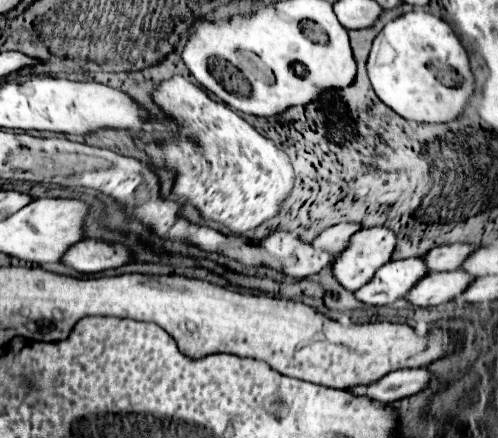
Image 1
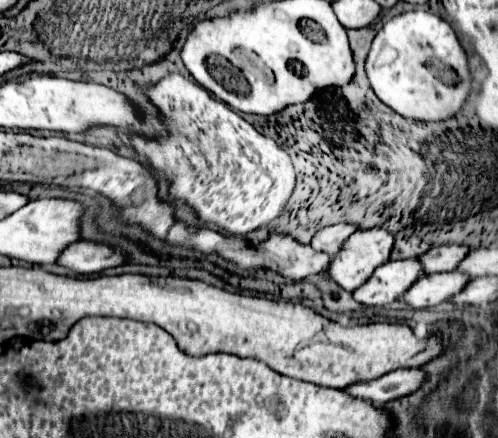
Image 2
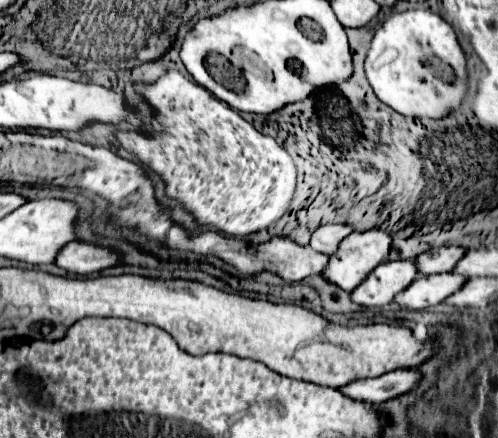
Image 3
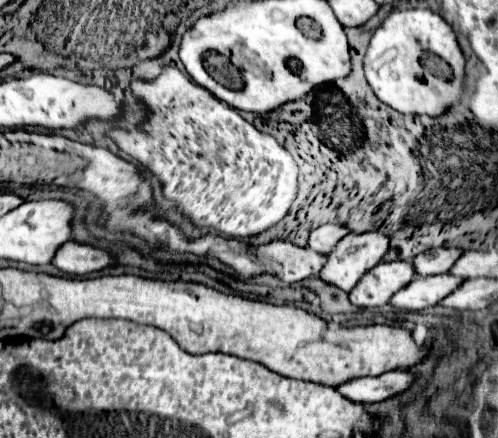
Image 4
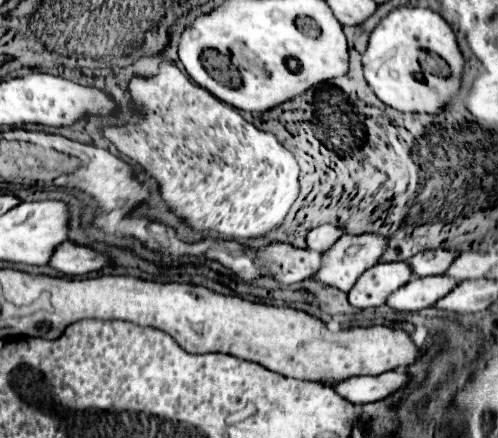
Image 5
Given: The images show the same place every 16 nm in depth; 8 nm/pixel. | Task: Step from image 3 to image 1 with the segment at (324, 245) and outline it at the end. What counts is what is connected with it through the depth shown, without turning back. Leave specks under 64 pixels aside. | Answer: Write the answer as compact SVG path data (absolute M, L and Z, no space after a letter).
M350 222L350 224L336 224L336 226L324 230L324 232L314 240L314 244L316 244L318 248L326 248L326 250L332 252L332 254L338 254L338 252L342 252L342 250L348 246L352 234L358 232L360 228L362 228L362 226L360 226L360 224L354 224L354 222Z

